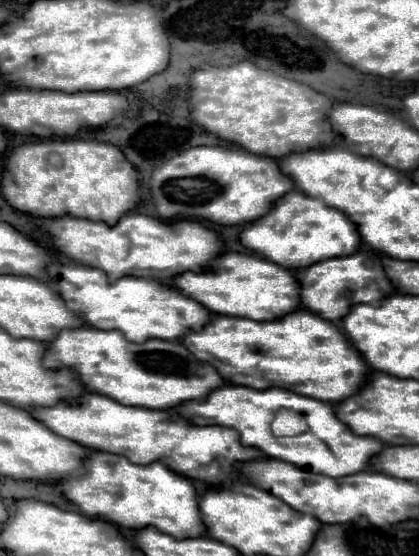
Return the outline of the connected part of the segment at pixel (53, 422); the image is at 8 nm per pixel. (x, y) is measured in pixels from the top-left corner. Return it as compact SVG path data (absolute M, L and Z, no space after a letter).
M83 393L77 399L59 401L55 407L35 407L31 409L31 415L37 421L43 421L43 425L47 425L53 433L59 433L59 437L67 437L69 441L75 441L83 447L119 453L137 465L161 461L169 469L175 469L175 473L183 473L191 479L203 479L211 485L231 481L233 477L237 479L237 473L233 475L235 461L251 461L263 457L259 449L243 447L235 429L217 425L189 425L185 419L169 411L119 405L117 401L97 393Z

